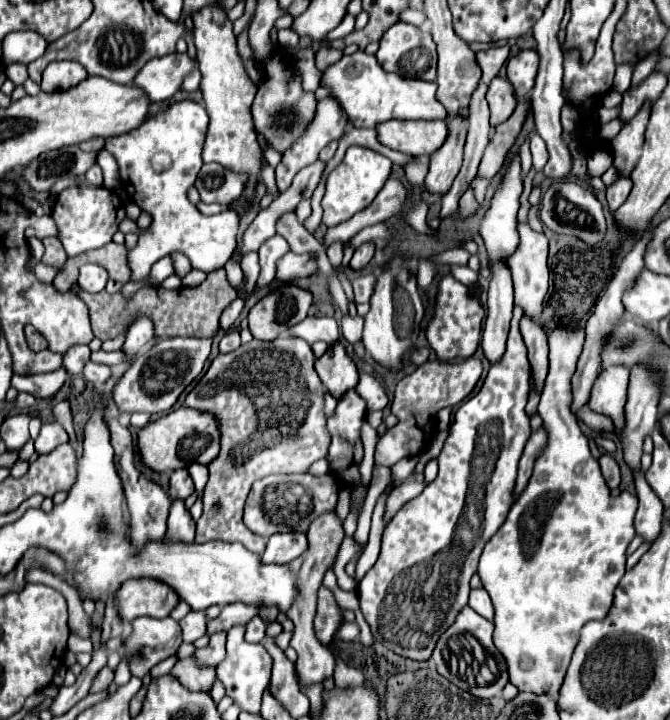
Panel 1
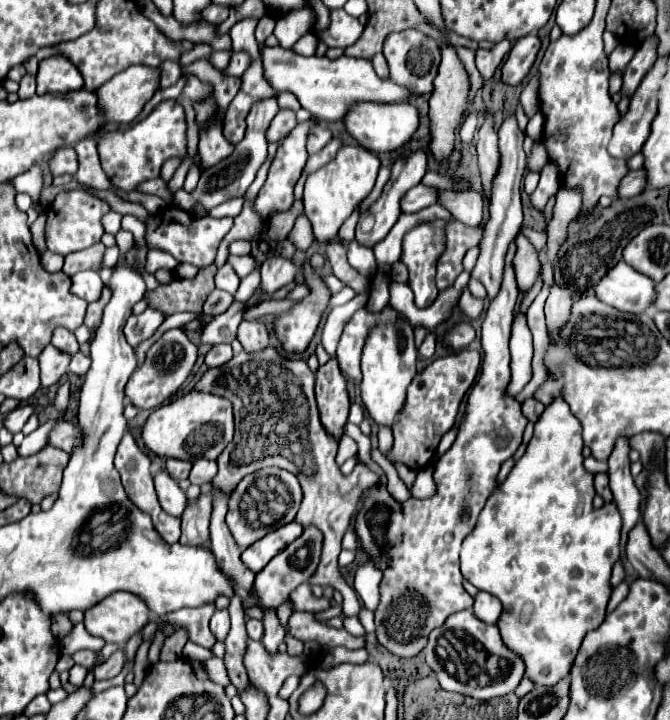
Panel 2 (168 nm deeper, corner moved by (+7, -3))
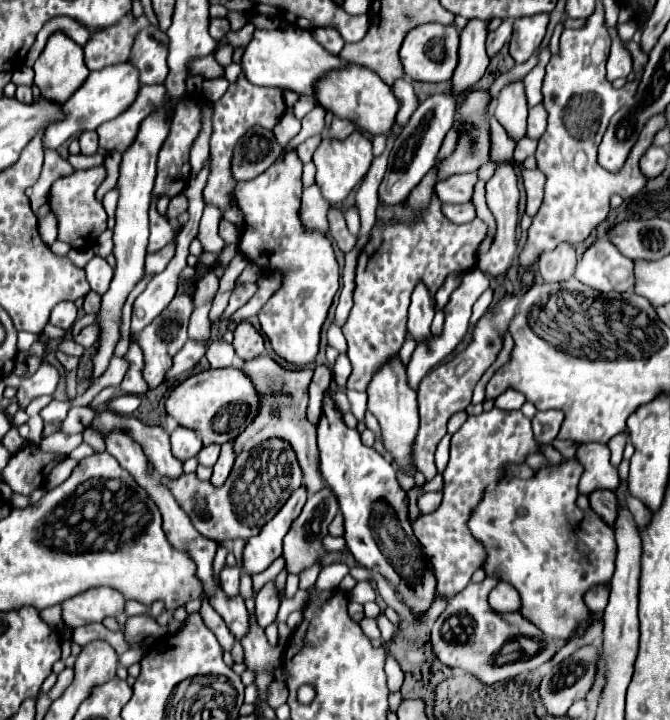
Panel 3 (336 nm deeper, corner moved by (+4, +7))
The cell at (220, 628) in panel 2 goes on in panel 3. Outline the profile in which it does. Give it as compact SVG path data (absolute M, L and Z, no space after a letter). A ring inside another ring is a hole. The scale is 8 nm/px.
M225 566L225 568L221 570L219 578L221 578L221 586L223 586L223 590L227 592L227 596L239 594L239 576L241 576L239 566Z

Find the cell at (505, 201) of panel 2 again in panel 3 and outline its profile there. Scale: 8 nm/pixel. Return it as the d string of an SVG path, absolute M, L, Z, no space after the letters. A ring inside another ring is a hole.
M515 80L499 92L495 118L515 140L525 136L525 132L527 132L527 98L525 98L523 80Z

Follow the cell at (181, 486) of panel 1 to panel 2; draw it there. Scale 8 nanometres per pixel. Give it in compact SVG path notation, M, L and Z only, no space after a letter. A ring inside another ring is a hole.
M166 460L166 472L174 478L174 480L186 480L190 474L192 464L190 462L176 462L176 460Z

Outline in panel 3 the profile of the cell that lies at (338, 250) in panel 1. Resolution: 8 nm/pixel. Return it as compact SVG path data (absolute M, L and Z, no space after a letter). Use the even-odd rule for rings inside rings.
M355 130L353 134L349 134L349 136L343 138L343 140L323 136L323 138L321 138L321 144L319 144L317 150L313 152L313 164L315 164L315 168L317 168L315 180L317 180L317 184L321 186L321 192L323 192L323 196L327 198L327 202L329 202L329 204L339 204L339 202L343 202L343 200L349 196L349 192L363 180L363 176L367 174L371 162L373 162L371 142L369 142L359 130Z

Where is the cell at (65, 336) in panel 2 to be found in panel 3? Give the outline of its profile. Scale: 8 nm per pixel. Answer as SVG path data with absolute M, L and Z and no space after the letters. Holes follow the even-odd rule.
M59 302L51 312L51 324L69 330L77 320L77 306L73 302Z

